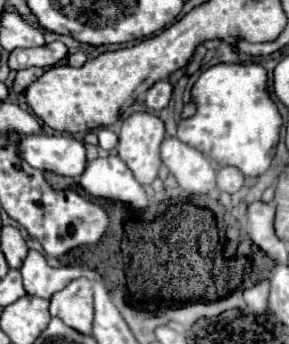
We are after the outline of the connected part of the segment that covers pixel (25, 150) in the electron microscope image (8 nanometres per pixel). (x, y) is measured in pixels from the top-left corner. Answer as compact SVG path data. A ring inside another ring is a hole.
M28 135L20 143L20 155L34 169L64 177L80 177L86 169L86 147L72 135Z

